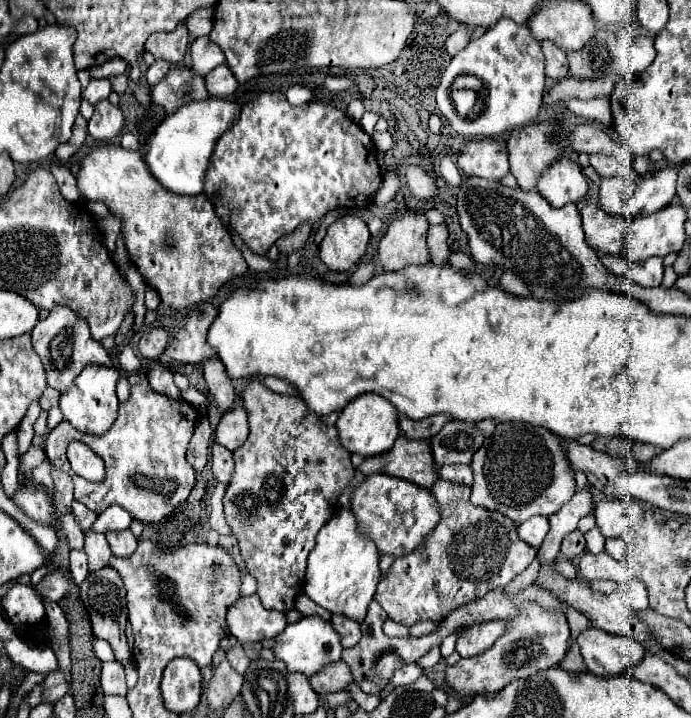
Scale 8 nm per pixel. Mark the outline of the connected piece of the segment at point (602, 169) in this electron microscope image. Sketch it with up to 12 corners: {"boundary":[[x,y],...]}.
{"boundary":[[592,154],[590,164],[600,176],[616,176],[616,160]]}

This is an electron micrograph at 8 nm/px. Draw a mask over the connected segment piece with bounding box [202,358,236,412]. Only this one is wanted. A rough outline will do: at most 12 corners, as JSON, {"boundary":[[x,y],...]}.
{"boundary":[[218,358],[202,362],[204,378],[220,412],[236,394]]}

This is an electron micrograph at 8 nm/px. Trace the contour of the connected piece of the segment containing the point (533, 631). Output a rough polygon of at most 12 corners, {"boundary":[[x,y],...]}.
{"boundary":[[522,604],[492,648],[446,666],[458,696],[562,662],[564,612]]}

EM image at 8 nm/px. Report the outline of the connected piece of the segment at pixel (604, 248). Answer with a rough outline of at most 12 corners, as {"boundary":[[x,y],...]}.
{"boundary":[[596,204],[580,208],[586,242],[612,256],[622,252],[626,218]]}

